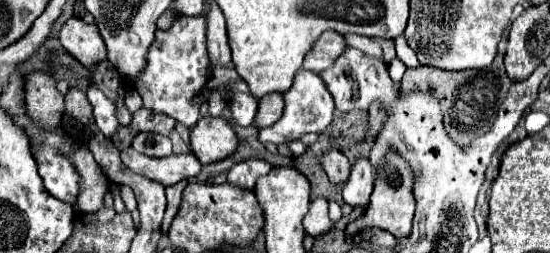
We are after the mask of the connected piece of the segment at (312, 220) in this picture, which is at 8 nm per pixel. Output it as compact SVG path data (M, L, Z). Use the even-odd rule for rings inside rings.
M315 199L309 204L309 210L302 223L305 232L313 237L324 235L331 229L331 219L327 215L329 201L327 199Z

